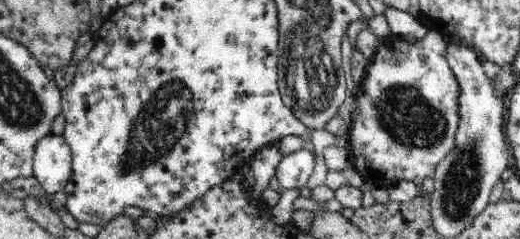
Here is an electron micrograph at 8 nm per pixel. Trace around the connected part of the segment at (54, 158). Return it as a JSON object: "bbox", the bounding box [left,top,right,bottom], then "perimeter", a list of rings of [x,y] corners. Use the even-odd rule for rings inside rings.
{"bbox":[33,134,73,195],"perimeter":[[[63,134],[40,139],[33,157],[33,176],[47,193],[63,195],[72,176],[73,156]]]}

